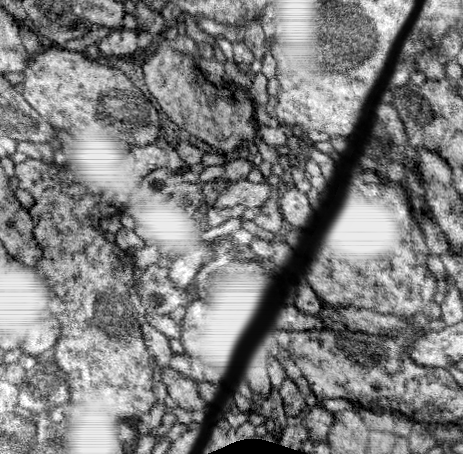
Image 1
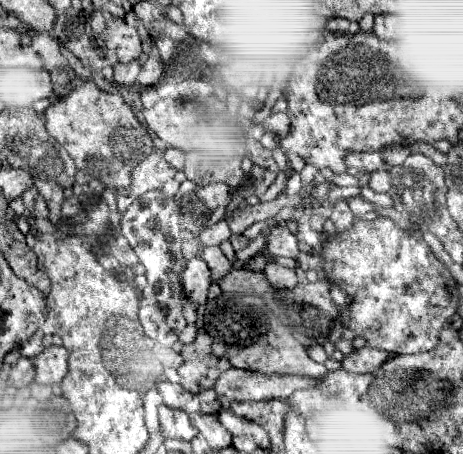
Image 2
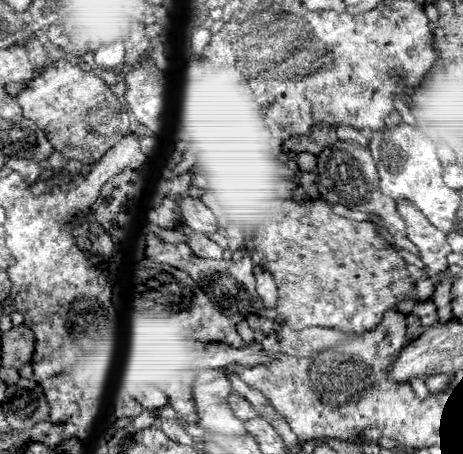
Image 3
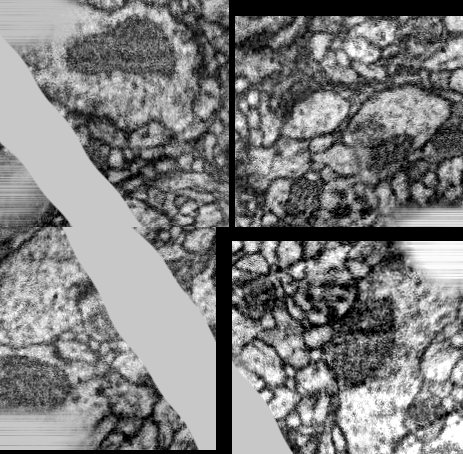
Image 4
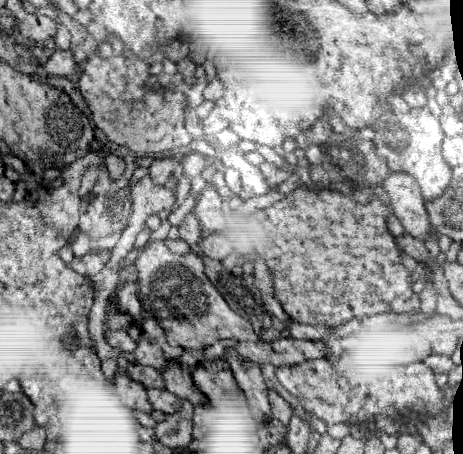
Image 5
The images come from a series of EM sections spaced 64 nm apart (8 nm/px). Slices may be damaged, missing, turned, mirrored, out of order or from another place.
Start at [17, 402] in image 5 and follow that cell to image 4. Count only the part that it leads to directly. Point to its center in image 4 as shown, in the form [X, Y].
[424, 419]

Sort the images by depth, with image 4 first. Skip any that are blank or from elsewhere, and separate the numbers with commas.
4, 2, 3, 1, 5

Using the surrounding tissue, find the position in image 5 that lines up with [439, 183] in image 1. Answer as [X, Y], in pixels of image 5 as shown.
[407, 202]

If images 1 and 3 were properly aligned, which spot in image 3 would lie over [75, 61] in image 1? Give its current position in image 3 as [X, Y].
[75, 68]

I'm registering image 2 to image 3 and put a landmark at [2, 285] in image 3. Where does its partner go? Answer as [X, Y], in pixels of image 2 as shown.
[41, 307]

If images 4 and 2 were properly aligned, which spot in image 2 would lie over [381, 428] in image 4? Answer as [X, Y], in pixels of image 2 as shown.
[97, 436]

